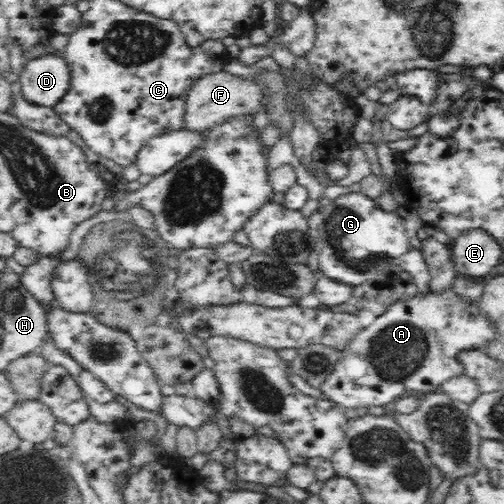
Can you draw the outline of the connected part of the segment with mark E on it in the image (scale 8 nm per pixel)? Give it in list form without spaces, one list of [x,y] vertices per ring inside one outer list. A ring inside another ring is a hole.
[[[484,230],[464,231],[459,238],[451,241],[450,261],[457,274],[484,276],[498,264],[503,251],[498,242]]]

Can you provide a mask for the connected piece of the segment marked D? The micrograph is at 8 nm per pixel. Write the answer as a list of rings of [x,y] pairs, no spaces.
[[[52,52],[29,60],[18,76],[16,88],[32,104],[55,106],[70,85],[70,65],[61,53]]]

